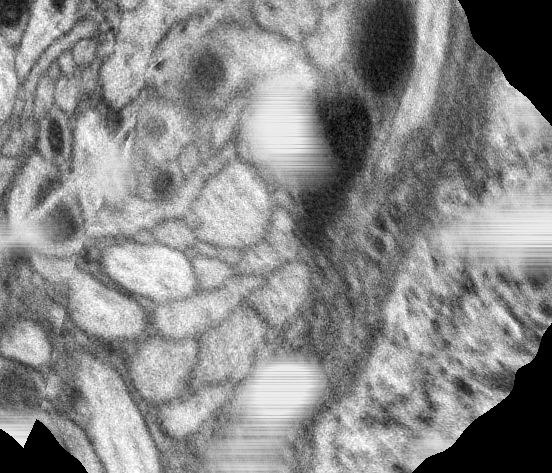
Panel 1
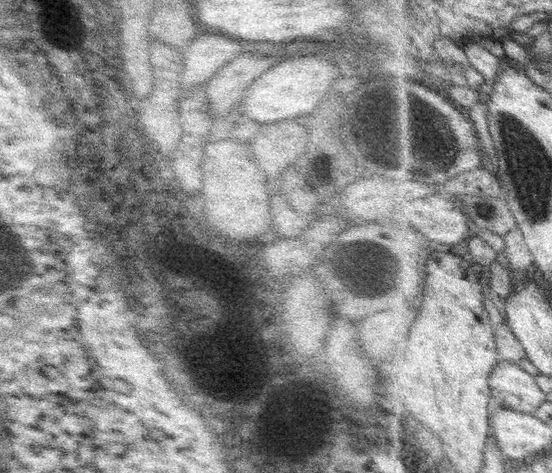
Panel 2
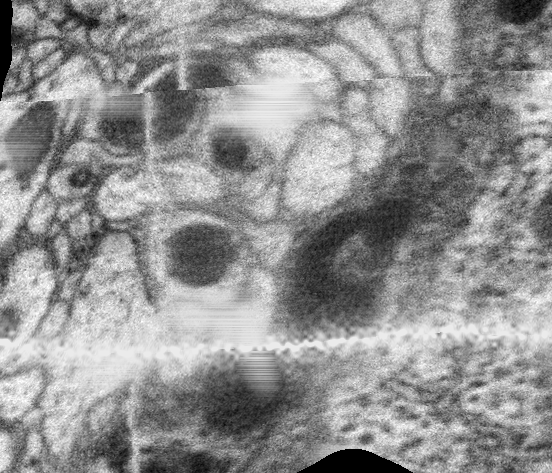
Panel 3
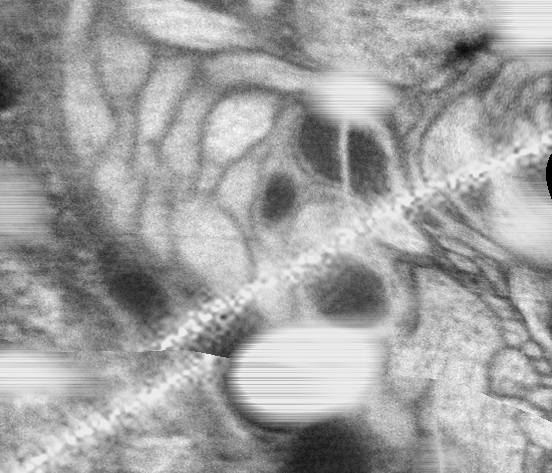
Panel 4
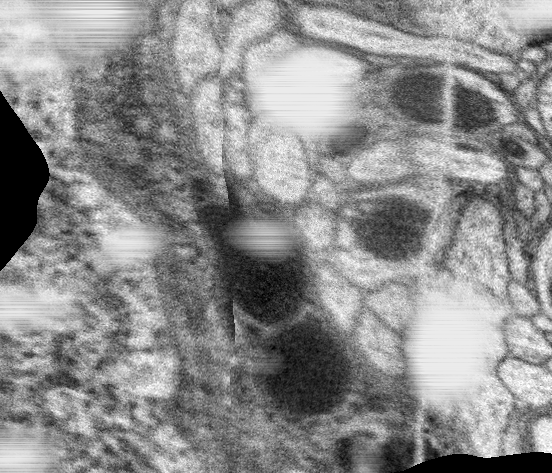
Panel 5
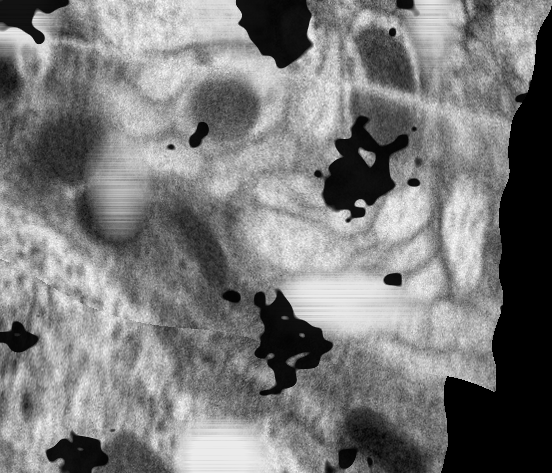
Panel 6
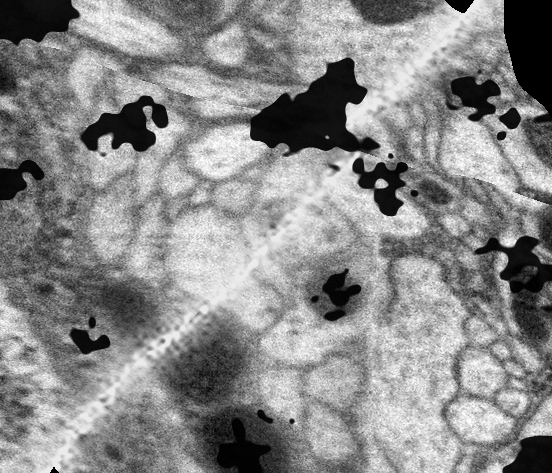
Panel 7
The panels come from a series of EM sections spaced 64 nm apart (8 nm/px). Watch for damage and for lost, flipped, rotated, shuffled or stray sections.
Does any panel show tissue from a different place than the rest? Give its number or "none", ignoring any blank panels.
none

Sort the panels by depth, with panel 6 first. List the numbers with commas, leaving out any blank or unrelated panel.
6, 2, 3, 4, 5, 7, 1

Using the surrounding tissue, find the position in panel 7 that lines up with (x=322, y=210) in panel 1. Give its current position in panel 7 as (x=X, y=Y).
(x=138, y=330)

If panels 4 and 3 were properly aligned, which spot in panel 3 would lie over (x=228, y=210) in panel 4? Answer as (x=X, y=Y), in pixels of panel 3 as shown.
(x=295, y=150)

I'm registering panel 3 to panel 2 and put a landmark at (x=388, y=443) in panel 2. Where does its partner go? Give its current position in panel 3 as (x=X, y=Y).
(x=140, y=415)

